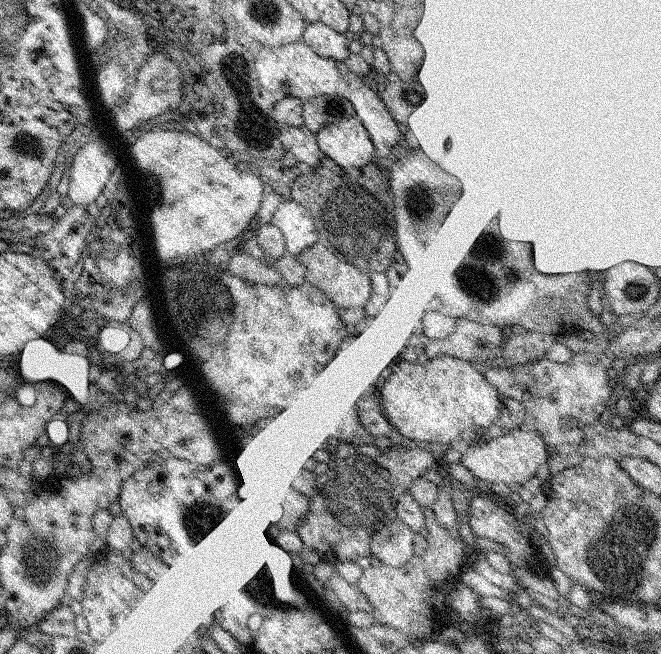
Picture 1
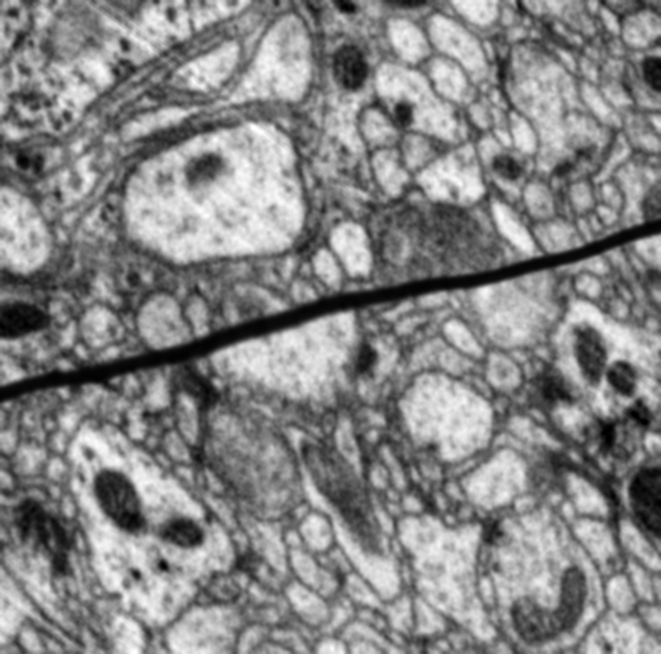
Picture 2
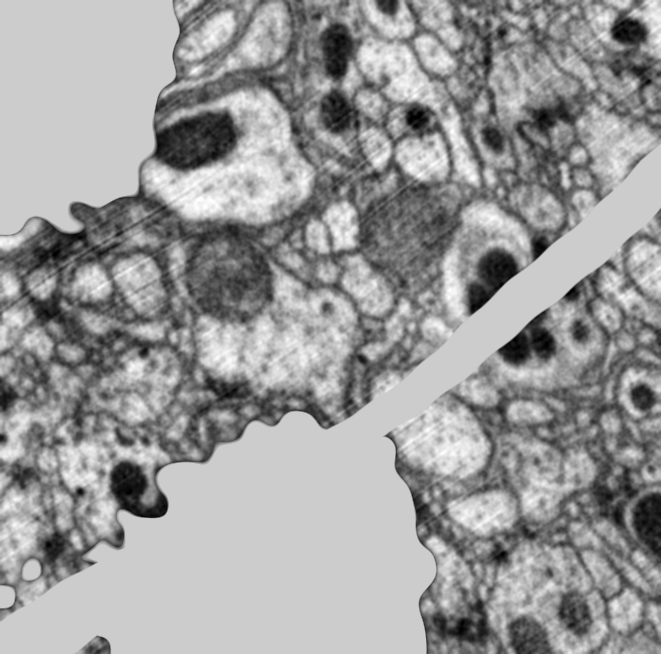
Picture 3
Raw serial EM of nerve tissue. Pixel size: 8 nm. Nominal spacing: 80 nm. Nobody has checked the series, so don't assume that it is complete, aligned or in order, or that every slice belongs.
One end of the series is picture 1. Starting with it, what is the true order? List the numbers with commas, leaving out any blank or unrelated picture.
1, 3, 2

